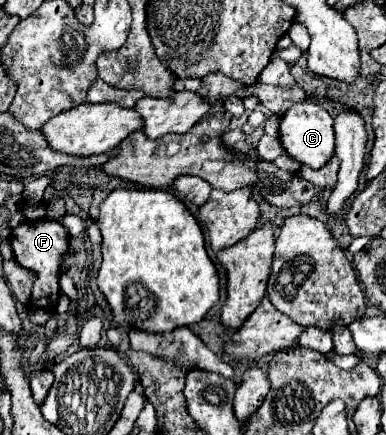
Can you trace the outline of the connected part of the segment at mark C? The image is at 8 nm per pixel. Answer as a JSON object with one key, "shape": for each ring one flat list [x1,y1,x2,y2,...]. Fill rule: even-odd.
{"shape":[[307,94,303,102,293,104,281,118,279,124,279,140,283,150,297,160,299,164,307,164,313,170,325,166,335,154,335,132,333,132,333,116,323,108,321,100,315,94]]}

